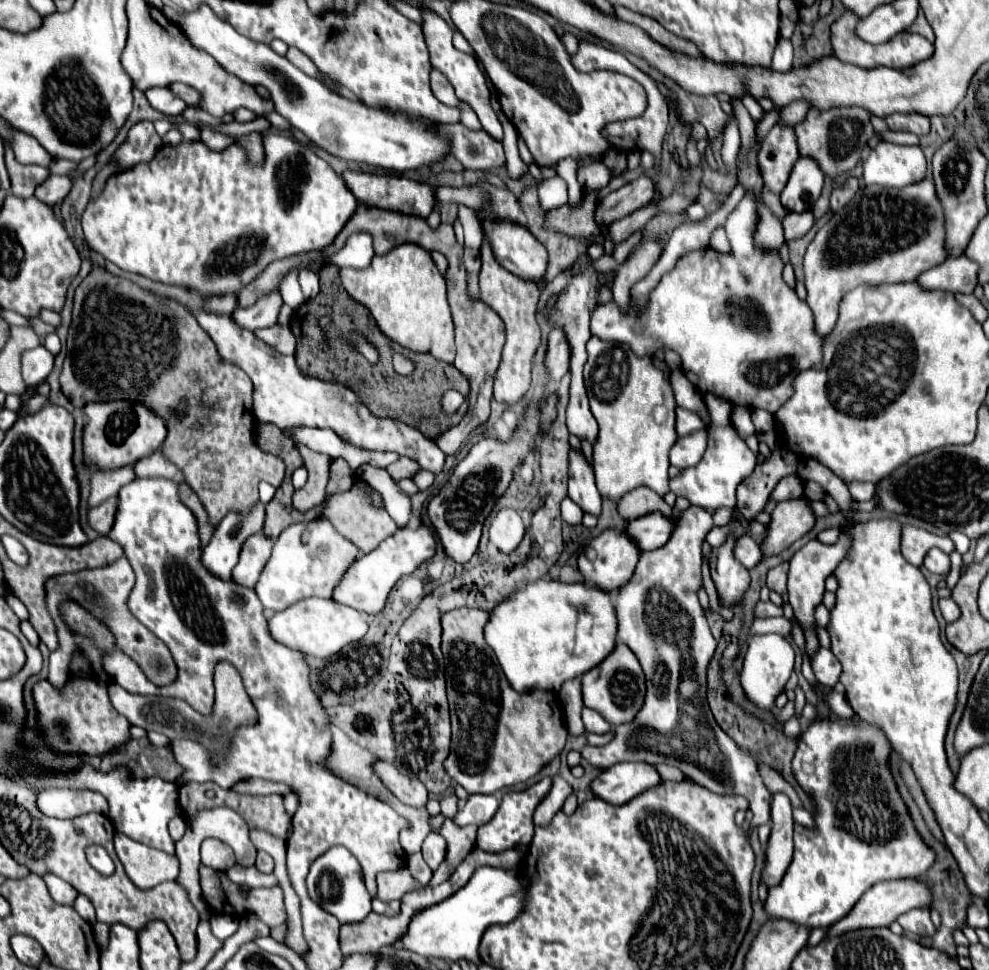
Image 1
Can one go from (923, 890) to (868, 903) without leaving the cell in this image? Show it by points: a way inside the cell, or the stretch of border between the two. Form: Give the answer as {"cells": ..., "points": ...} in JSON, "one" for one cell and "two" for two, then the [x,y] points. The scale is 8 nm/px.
{"cells":"one","points":[[895,902]]}

